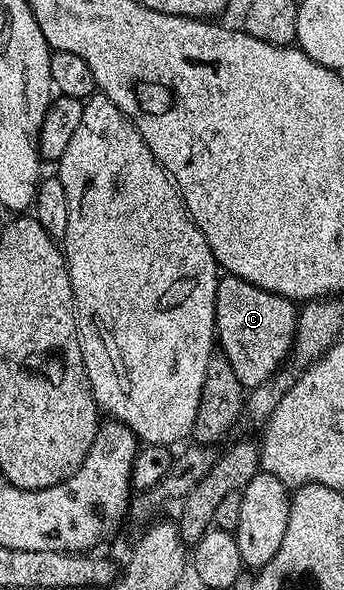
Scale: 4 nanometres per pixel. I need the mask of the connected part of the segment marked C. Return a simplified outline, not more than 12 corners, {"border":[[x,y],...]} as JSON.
{"border":[[235,275],[216,289],[221,354],[243,388],[287,360],[298,311]]}

